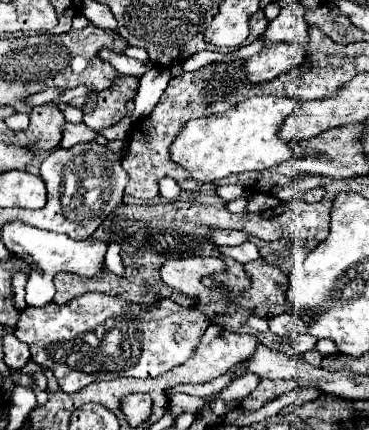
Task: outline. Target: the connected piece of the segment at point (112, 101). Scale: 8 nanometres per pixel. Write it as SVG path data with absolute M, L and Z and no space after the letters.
M119 75L113 81L113 87L97 93L97 105L93 111L85 111L83 109L83 99L73 99L69 105L77 107L79 111L83 111L83 123L93 129L93 131L101 131L105 127L111 127L115 123L119 123L127 109L125 103L129 97L133 97L133 89L137 87L137 79L129 75Z

